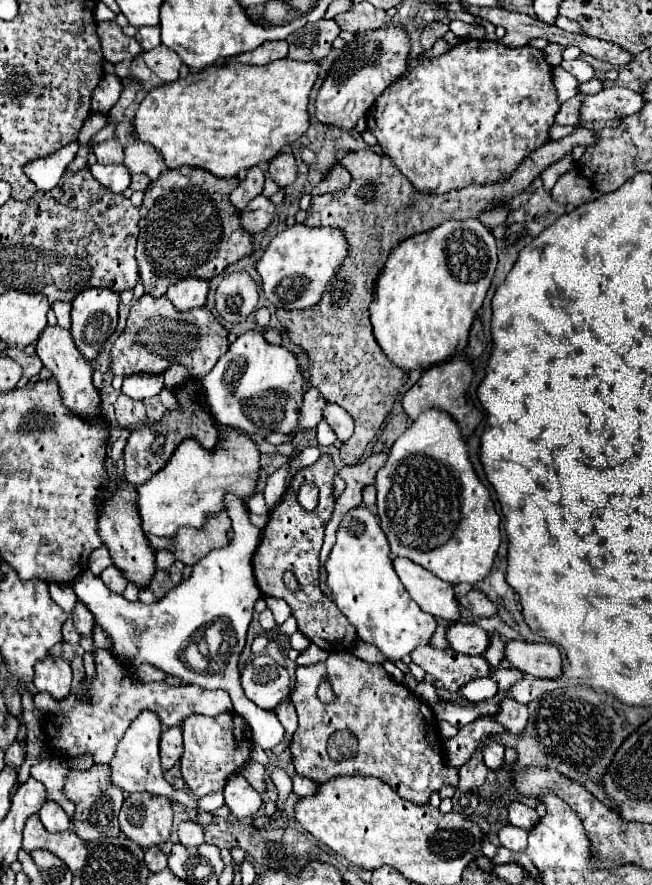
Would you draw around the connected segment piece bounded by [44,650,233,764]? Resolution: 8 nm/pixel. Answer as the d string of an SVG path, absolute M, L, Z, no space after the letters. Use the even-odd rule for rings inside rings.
M97 650L95 652L95 666L97 666L97 676L89 686L89 692L85 694L85 700L77 704L73 710L58 711L51 713L45 718L44 732L46 743L53 748L57 755L81 756L89 752L96 764L109 763L113 758L113 750L117 748L119 740L123 738L125 730L129 728L129 722L137 718L137 714L145 708L155 710L161 718L163 724L167 726L177 726L183 722L185 716L189 714L205 714L205 716L217 716L221 712L233 710L231 698L225 690L203 690L199 686L185 686L185 684L173 684L169 686L167 682L149 682L149 684L133 684L129 676L123 676L123 666L109 654L109 650Z

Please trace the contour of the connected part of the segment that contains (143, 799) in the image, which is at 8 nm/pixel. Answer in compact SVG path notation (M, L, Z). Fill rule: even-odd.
M129 794L119 812L121 830L141 848L163 844L171 836L171 800L153 794Z

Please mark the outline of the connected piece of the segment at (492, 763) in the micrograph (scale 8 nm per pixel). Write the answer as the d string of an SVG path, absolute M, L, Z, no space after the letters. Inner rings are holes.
M489 742L483 749L484 762L491 771L498 773L503 763L505 748L496 742Z

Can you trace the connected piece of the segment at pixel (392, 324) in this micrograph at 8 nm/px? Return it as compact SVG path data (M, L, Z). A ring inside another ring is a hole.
M479 220L443 222L433 230L401 242L401 248L395 248L389 254L387 264L377 278L375 298L369 306L373 334L385 356L395 362L397 352L401 352L403 370L427 370L433 364L463 354L469 342L469 330L473 326L477 310L483 306L495 268L497 244L493 234L485 226L481 226Z

